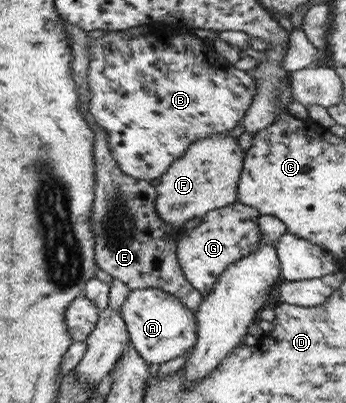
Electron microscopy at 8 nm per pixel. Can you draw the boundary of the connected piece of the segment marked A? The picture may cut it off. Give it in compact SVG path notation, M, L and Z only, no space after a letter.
M155 288L130 290L121 305L121 318L131 346L146 364L163 364L185 352L190 352L196 341L194 313L169 293Z

